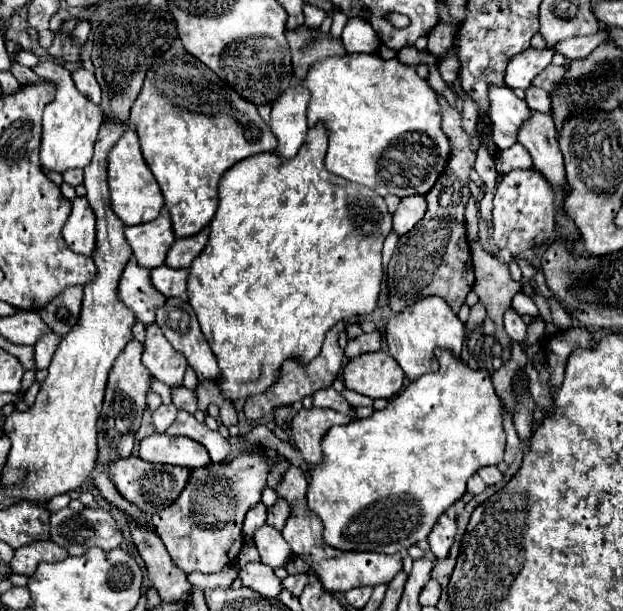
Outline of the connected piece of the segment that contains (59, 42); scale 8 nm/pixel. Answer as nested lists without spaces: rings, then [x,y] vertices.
[[[69,20],[63,28],[63,32],[55,34],[55,40],[53,40],[53,46],[47,50],[53,58],[61,58],[61,60],[67,60],[67,62],[79,62],[81,60],[81,50],[71,46],[69,42],[69,32],[75,28],[77,20]]]

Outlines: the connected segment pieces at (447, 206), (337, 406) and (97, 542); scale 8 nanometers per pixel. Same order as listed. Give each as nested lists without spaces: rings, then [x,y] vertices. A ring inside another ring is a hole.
[[[439,96],[439,104],[443,108],[443,130],[445,134],[451,138],[451,160],[447,164],[447,168],[443,170],[443,174],[439,176],[439,180],[435,182],[435,186],[431,188],[431,192],[425,196],[427,198],[427,212],[423,216],[423,220],[405,236],[399,238],[397,248],[391,256],[391,262],[387,266],[387,286],[389,286],[389,306],[393,312],[401,312],[407,304],[413,304],[425,296],[441,296],[451,310],[457,314],[459,308],[465,304],[465,296],[473,290],[473,262],[471,262],[471,250],[469,250],[469,242],[467,242],[467,234],[465,234],[465,206],[471,198],[469,192],[469,172],[473,170],[475,164],[475,152],[471,148],[469,136],[461,126],[461,114],[459,110],[453,110],[441,96]],[[409,258],[415,264],[415,268],[409,268]]]
[[[327,388],[327,390],[321,390],[321,392],[315,392],[313,394],[313,406],[319,406],[319,408],[331,408],[331,410],[337,410],[341,414],[347,414],[351,418],[355,418],[355,412],[353,408],[347,404],[347,400],[335,392],[333,388]]]
[[[63,508],[55,514],[51,514],[51,540],[55,544],[63,546],[69,552],[69,556],[79,556],[93,546],[99,546],[103,550],[117,548],[123,542],[123,534],[117,528],[109,510],[85,508],[83,512],[73,512],[71,508]]]

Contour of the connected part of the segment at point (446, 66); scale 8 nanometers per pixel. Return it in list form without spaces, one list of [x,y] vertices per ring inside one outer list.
[[[447,52],[441,60],[439,60],[439,72],[441,72],[441,78],[449,84],[453,84],[453,80],[459,76],[459,60],[455,54]]]

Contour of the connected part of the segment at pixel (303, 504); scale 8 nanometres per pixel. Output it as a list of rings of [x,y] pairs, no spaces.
[[[289,466],[289,470],[285,472],[277,494],[281,498],[285,498],[291,506],[291,516],[283,528],[283,538],[287,540],[287,544],[291,546],[293,554],[299,556],[303,562],[307,562],[315,574],[319,576],[321,584],[327,590],[335,590],[335,592],[347,592],[351,588],[359,588],[359,586],[377,586],[377,584],[387,584],[397,572],[401,572],[403,564],[401,564],[401,556],[399,554],[375,554],[375,552],[341,552],[339,548],[331,548],[325,540],[323,540],[323,524],[321,520],[307,508],[307,476],[303,474],[301,468],[297,466]]]

